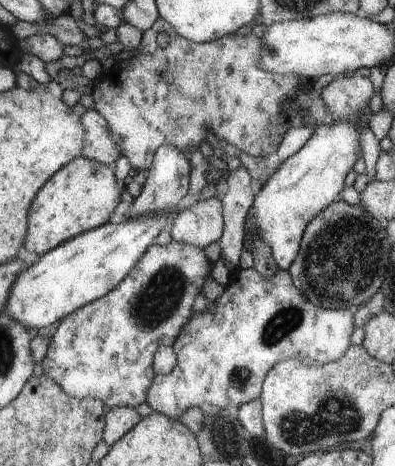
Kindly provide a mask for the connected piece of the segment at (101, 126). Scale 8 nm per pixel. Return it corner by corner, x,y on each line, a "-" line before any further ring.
95,109
85,111
80,119
87,129
83,156
105,165
113,165
121,156
121,146
109,131
108,120

